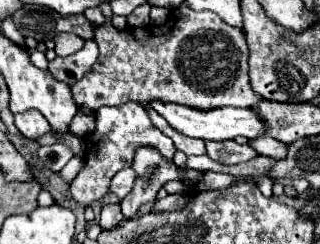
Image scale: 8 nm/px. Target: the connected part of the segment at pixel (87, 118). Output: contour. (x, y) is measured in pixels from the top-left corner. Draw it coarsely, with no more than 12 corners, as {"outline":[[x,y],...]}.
{"outline":[[81,113],[73,117],[69,133],[85,137],[95,125],[93,113]]}

